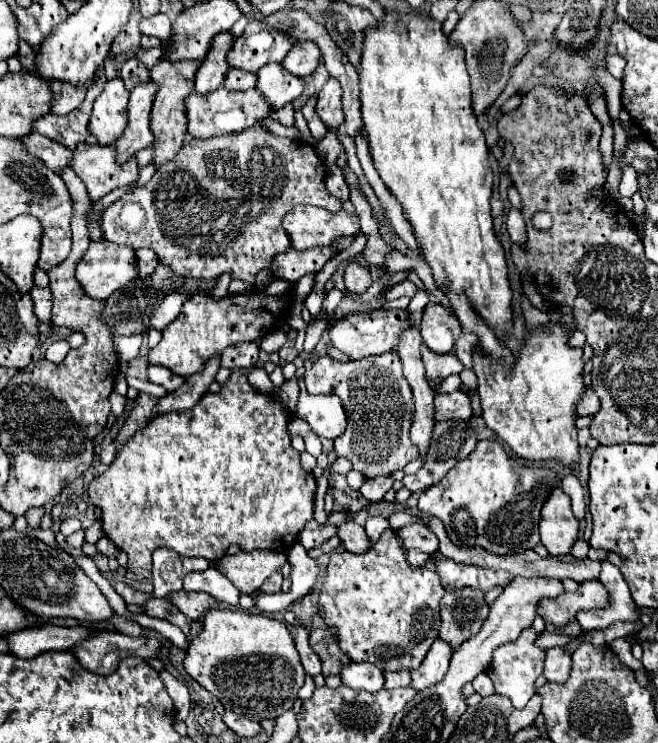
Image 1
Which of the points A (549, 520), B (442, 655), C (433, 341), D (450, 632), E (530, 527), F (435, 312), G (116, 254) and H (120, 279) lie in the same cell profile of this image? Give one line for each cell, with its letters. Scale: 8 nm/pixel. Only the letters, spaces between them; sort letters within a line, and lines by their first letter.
A
B
C F
D
E
G H

